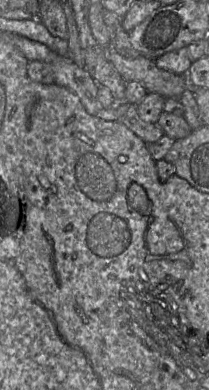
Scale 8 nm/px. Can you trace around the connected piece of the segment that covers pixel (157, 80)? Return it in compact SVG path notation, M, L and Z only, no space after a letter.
M111 48L106 49L107 59L127 82L139 82L148 93L157 93L164 98L176 98L190 86L187 75L177 75L159 68L153 59L142 55L126 58Z

